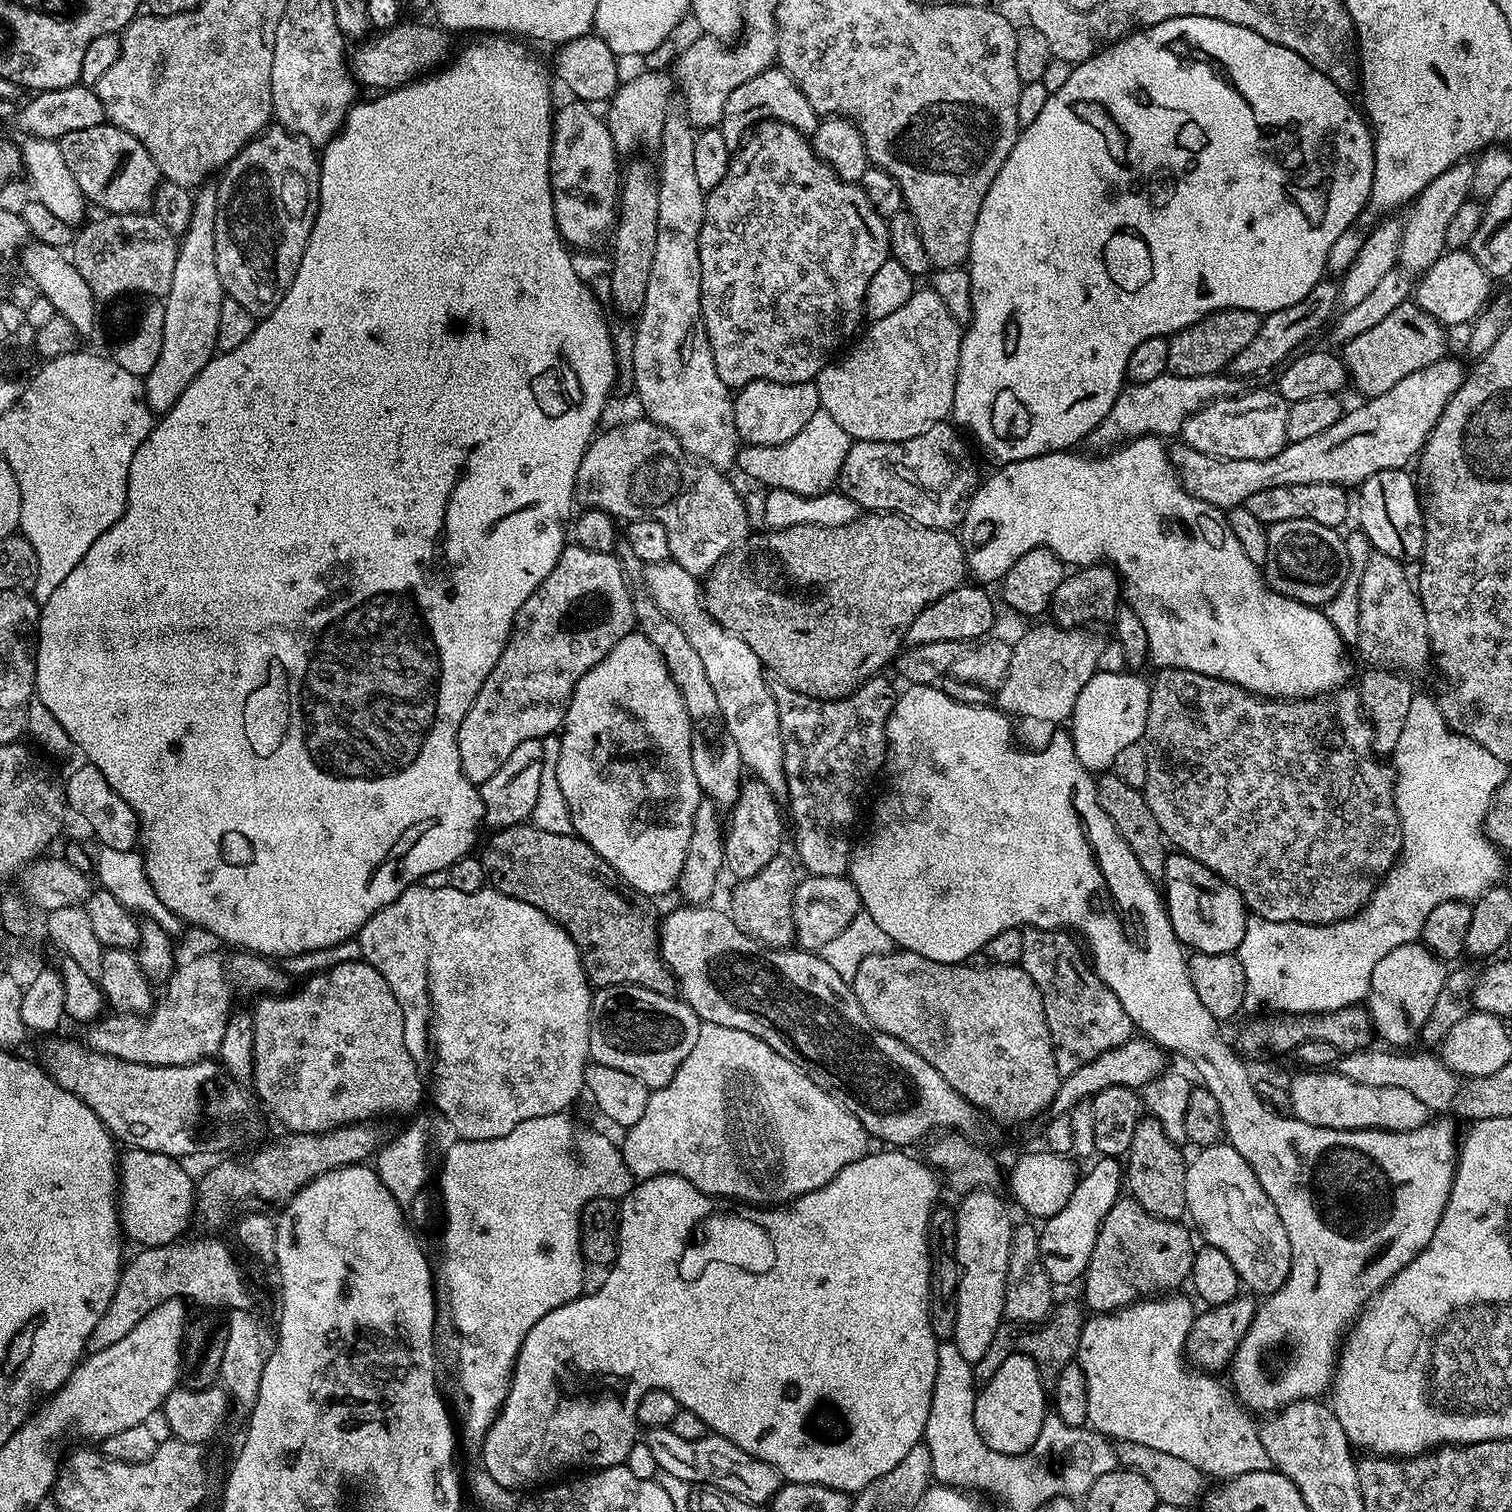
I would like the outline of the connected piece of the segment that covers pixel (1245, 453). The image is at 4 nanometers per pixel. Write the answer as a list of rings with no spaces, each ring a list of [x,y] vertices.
[[[1248,390],[1242,396],[1216,400],[1189,416],[1182,429],[1183,443],[1202,454],[1210,454],[1223,460],[1274,458],[1278,450],[1290,443],[1286,434],[1288,405],[1288,401],[1282,399],[1275,390]]]

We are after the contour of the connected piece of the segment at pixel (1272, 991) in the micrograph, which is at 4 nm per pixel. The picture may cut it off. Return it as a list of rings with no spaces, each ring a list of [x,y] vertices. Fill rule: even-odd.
[[[1420,694],[1412,697],[1406,726],[1402,726],[1390,764],[1394,769],[1396,809],[1402,830],[1398,863],[1387,873],[1385,884],[1373,891],[1364,909],[1348,920],[1333,924],[1299,924],[1270,922],[1252,916],[1238,949],[1242,970],[1246,974],[1244,1003],[1249,1009],[1269,1008],[1272,1014],[1323,1014],[1367,1001],[1374,966],[1378,966],[1390,950],[1417,943],[1422,926],[1426,926],[1426,917],[1434,906],[1447,900],[1475,902],[1505,875],[1506,864],[1500,857],[1503,856],[1501,849],[1484,833],[1484,819],[1492,808],[1496,791],[1510,774],[1509,765],[1494,758],[1486,746],[1478,746],[1478,742],[1454,731],[1446,722],[1439,703],[1433,697],[1431,700]]]

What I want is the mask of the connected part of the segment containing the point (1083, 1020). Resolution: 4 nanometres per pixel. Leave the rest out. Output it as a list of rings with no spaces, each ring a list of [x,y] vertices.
[[[1025,928],[1022,938],[1022,958],[1019,967],[1034,978],[1034,986],[1044,999],[1044,1013],[1052,1039],[1054,1062],[1061,1077],[1074,1074],[1086,1062],[1094,1062],[1106,1050],[1114,1050],[1133,1039],[1134,1025],[1130,1014],[1122,1010],[1122,1002],[1096,976],[1086,955],[1064,930]]]

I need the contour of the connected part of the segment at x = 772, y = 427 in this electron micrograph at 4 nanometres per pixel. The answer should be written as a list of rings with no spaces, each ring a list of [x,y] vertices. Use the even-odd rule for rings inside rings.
[[[755,380],[739,389],[734,396],[736,430],[741,441],[762,446],[778,446],[790,442],[820,407],[815,383],[771,384],[769,380]]]

